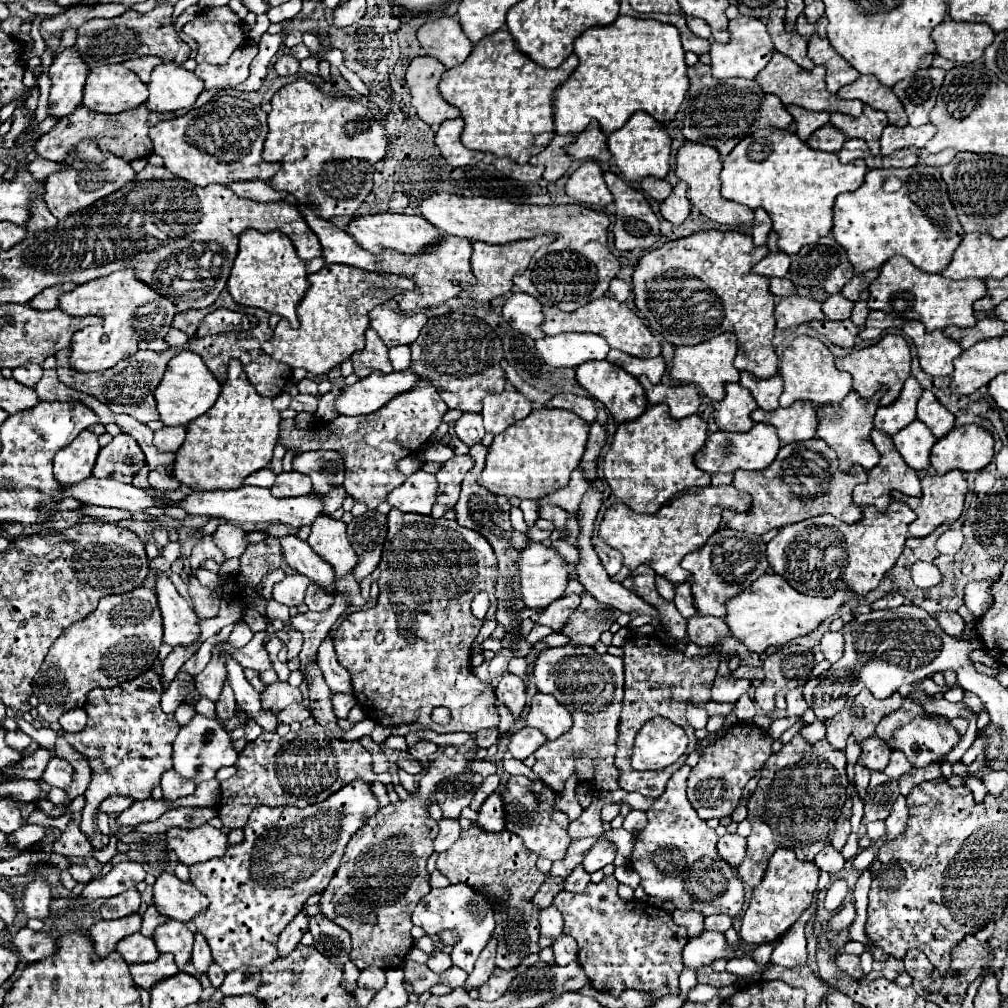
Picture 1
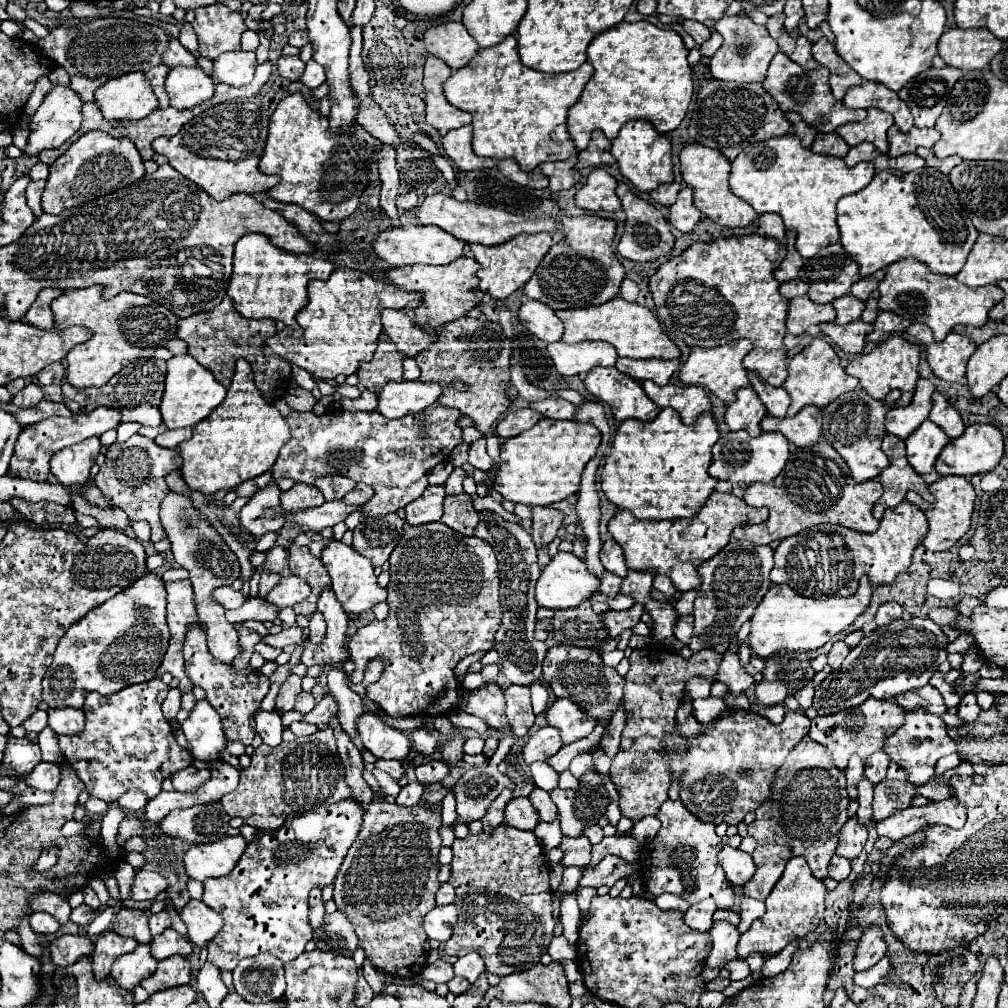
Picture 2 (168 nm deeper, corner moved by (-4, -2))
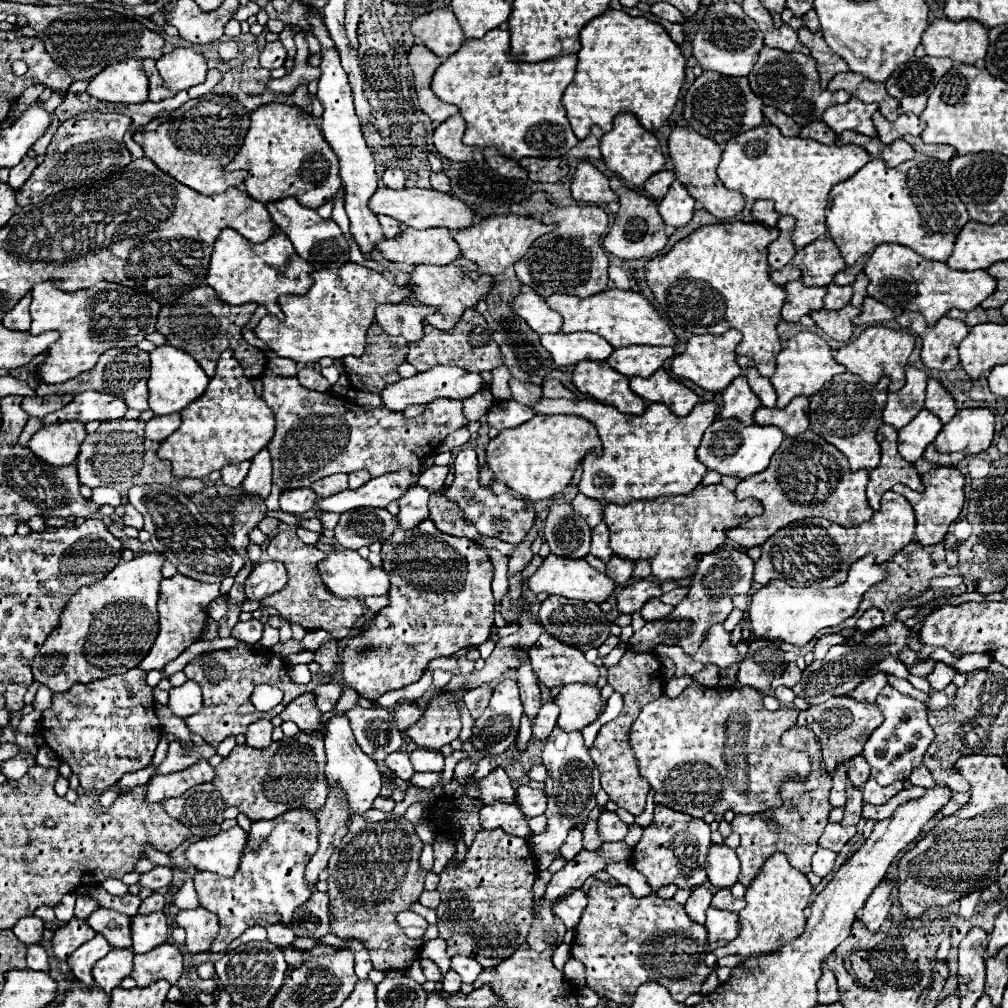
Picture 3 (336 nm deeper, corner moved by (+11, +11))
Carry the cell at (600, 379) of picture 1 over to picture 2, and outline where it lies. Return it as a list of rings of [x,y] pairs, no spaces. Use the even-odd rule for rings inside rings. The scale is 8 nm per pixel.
[[[615,367],[591,369],[585,377],[585,387],[591,395],[595,395],[599,401],[607,403],[613,409],[617,421],[625,421],[629,417],[639,421],[651,421],[661,411],[659,407],[655,407],[655,403],[651,403],[651,399],[645,395],[635,379],[623,375]]]

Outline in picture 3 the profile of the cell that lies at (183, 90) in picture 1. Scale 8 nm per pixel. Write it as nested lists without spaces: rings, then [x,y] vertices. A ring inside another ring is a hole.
[[[176,48],[170,54],[164,54],[156,68],[164,80],[164,88],[172,92],[188,90],[206,80],[206,58],[194,48]]]

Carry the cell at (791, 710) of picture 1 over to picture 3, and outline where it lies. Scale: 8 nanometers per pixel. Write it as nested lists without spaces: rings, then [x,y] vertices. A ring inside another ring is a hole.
[[[790,662],[788,664],[788,668],[784,670],[784,674],[780,676],[780,678],[776,678],[774,682],[772,682],[772,688],[776,688],[776,686],[788,686],[788,688],[794,688],[794,684],[798,684],[798,680],[800,680],[800,668],[796,666],[796,662]]]

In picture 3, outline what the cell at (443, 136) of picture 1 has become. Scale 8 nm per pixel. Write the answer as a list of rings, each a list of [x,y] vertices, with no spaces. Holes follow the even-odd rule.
[[[456,114],[456,116],[448,118],[446,122],[442,122],[434,130],[434,146],[436,146],[436,150],[442,158],[448,158],[448,160],[454,160],[454,162],[474,160],[476,148],[466,146],[462,142],[464,128],[466,128],[464,118],[460,114]]]

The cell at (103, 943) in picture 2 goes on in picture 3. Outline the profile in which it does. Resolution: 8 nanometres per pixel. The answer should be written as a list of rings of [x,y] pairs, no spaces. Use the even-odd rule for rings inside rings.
[[[96,934],[92,940],[84,942],[70,958],[68,958],[68,966],[74,972],[74,976],[84,982],[84,986],[94,986],[94,978],[92,978],[92,966],[96,964],[96,960],[104,958],[108,952],[112,950],[112,946],[108,944],[108,940],[100,934]]]

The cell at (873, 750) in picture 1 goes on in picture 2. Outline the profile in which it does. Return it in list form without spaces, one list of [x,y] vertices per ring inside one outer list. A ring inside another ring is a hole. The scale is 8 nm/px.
[[[877,751],[875,755],[865,759],[865,777],[873,785],[881,783],[887,775],[887,767],[889,767],[889,755],[885,751]]]

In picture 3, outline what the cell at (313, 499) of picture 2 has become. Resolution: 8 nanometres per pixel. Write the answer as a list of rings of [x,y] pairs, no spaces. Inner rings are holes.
[[[292,488],[280,494],[280,508],[290,514],[302,514],[312,510],[316,504],[316,494],[310,488]]]

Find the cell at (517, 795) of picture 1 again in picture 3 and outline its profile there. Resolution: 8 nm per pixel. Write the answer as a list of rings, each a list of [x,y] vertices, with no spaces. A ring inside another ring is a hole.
[[[572,828],[572,830],[568,832],[566,842],[564,842],[562,848],[560,848],[560,854],[562,854],[564,860],[570,860],[570,858],[576,856],[580,850],[582,850],[582,832],[580,832],[578,828]]]

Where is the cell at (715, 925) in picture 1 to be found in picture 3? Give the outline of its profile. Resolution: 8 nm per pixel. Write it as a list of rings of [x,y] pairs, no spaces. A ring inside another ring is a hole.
[[[720,888],[714,896],[712,896],[712,906],[720,908],[720,910],[730,910],[730,912],[740,912],[744,908],[744,900],[736,900],[732,898],[728,888]]]

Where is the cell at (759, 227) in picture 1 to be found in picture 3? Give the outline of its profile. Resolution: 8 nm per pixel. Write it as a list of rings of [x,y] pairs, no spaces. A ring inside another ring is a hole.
[[[756,200],[752,206],[752,216],[754,220],[758,220],[760,224],[766,226],[776,226],[780,214],[774,210],[774,202],[772,200]]]

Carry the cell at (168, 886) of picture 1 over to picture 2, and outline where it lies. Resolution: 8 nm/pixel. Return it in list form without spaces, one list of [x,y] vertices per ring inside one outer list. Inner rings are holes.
[[[189,901],[181,909],[181,919],[189,929],[189,941],[197,947],[207,947],[207,943],[223,929],[221,915],[207,907],[203,901]]]

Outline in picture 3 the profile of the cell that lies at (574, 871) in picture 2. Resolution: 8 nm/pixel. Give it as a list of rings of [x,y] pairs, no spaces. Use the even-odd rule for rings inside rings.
[[[554,728],[548,742],[544,744],[542,750],[542,760],[544,766],[548,768],[548,778],[546,778],[546,798],[548,798],[548,808],[546,808],[546,830],[542,834],[534,834],[530,838],[530,850],[532,852],[550,852],[560,858],[560,846],[568,834],[570,828],[580,824],[580,820],[586,820],[590,810],[596,806],[596,794],[600,790],[600,774],[584,748],[584,740],[580,732],[564,732],[560,728]]]

